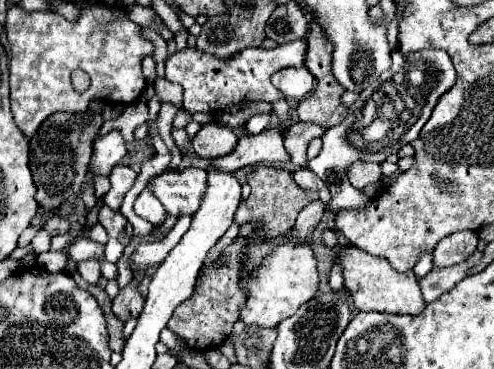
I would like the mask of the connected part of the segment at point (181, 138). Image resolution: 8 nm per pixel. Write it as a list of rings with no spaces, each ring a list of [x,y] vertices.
[[[172,128],[171,135],[173,135],[173,139],[175,139],[175,143],[177,143],[177,147],[185,153],[187,151],[187,147],[189,147],[189,143],[191,143],[191,137],[187,137],[187,133],[185,133],[184,128],[175,129]]]

